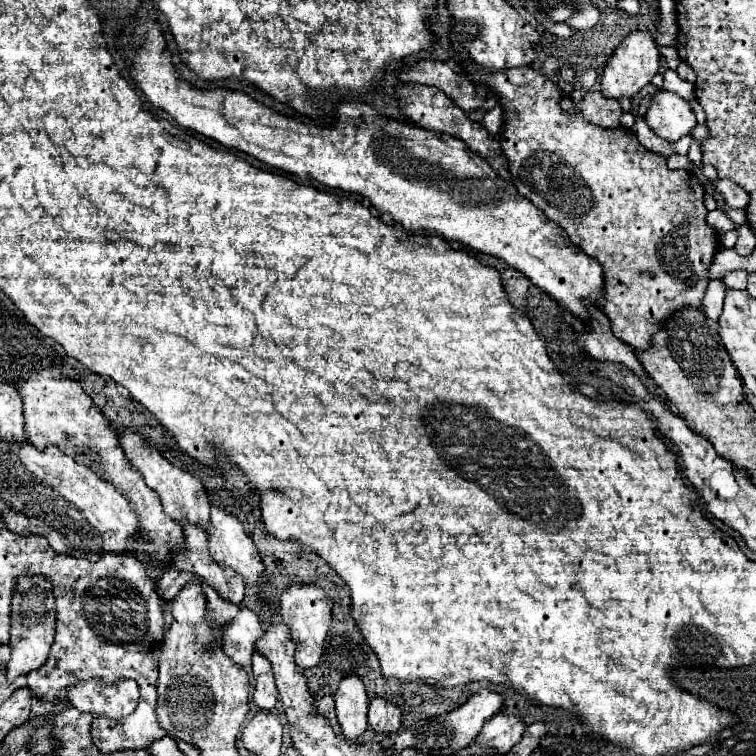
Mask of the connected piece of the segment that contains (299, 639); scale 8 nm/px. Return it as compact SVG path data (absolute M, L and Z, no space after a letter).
M290 586L288 590L282 592L280 596L282 600L282 620L286 622L288 630L290 630L290 638L296 646L296 666L302 670L314 668L322 656L322 648L324 648L324 640L330 632L332 626L332 600L326 598L324 590L318 586Z

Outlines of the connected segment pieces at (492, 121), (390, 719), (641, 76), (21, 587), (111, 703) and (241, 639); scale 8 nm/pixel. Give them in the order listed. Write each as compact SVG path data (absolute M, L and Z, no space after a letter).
M498 104L498 106L494 106L494 108L484 116L482 124L486 126L486 130L490 130L490 134L500 132L500 130L502 130L502 126L504 126L504 108L502 108L500 104Z
M374 698L368 708L368 724L374 732L380 734L398 732L402 726L402 712L384 698Z
M632 32L624 38L624 42L614 50L610 62L606 64L602 78L600 78L600 92L606 98L634 98L640 94L640 90L652 82L654 74L658 74L660 68L660 52L654 42L654 38L648 32Z
M22 574L16 580L10 612L10 648L12 658L6 666L8 680L38 670L46 664L50 646L56 634L56 606L54 606L54 584L44 574Z
M90 678L78 680L68 686L68 700L82 712L120 720L136 710L140 688L134 680L128 678L122 678L118 682Z
M242 608L238 618L234 618L234 622L230 622L224 630L222 646L238 666L248 670L252 664L252 654L256 652L256 642L262 638L262 634L264 626L260 624L258 616L252 610Z

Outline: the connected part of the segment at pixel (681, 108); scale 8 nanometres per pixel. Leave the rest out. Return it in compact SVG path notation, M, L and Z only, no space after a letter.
M660 90L656 96L652 96L646 112L646 122L656 136L668 142L676 142L692 132L696 126L696 116L684 98Z

